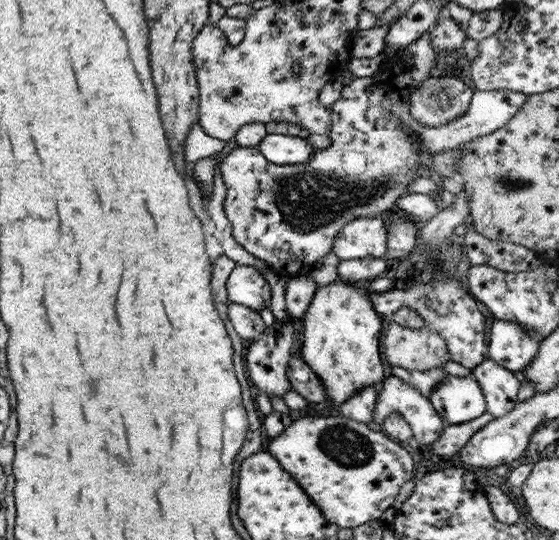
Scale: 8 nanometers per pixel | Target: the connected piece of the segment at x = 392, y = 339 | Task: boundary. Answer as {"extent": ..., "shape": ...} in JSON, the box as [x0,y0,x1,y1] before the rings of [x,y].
{"extent":[380,319,450,370],"shape":[[[385,319],[380,344],[385,362],[405,370],[429,370],[450,360],[444,340],[425,326],[411,330]]]}

